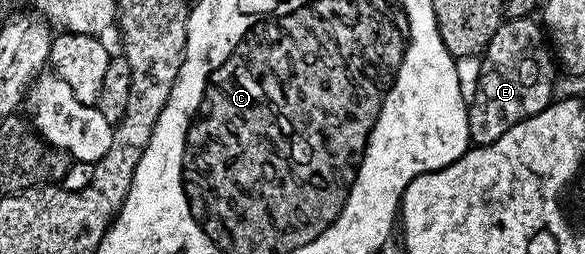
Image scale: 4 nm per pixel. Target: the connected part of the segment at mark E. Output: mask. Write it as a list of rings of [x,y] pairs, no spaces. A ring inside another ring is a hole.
[[[532,16],[502,20],[501,26],[495,31],[491,43],[480,58],[481,74],[477,80],[477,90],[468,102],[469,139],[474,146],[489,145],[503,136],[512,125],[539,115],[539,111],[546,109],[555,100],[555,82],[559,77],[559,73],[553,70],[555,57],[547,44],[546,30],[533,21],[535,20]]]

